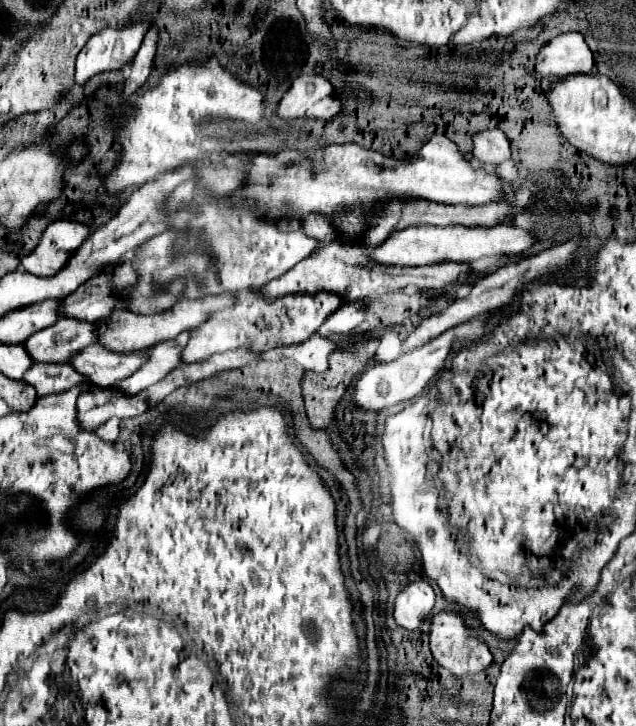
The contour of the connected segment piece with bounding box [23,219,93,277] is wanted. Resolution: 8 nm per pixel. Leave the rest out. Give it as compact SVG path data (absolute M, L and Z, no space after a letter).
M53 221L47 225L39 245L23 259L25 271L33 275L55 275L65 261L93 233L93 227L79 221Z

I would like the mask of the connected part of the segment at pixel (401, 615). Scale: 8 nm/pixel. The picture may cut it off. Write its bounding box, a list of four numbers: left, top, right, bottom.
[395,579,435,631]

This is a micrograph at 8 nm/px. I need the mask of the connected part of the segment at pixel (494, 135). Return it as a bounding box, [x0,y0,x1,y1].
[473,129,511,167]

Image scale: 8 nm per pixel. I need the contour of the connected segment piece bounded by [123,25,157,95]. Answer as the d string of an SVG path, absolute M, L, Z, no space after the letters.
M151 25L151 29L147 31L141 49L137 51L133 63L131 63L131 75L125 79L123 85L123 95L133 95L139 91L139 87L147 81L149 77L149 69L155 57L155 49L157 49L157 25Z

